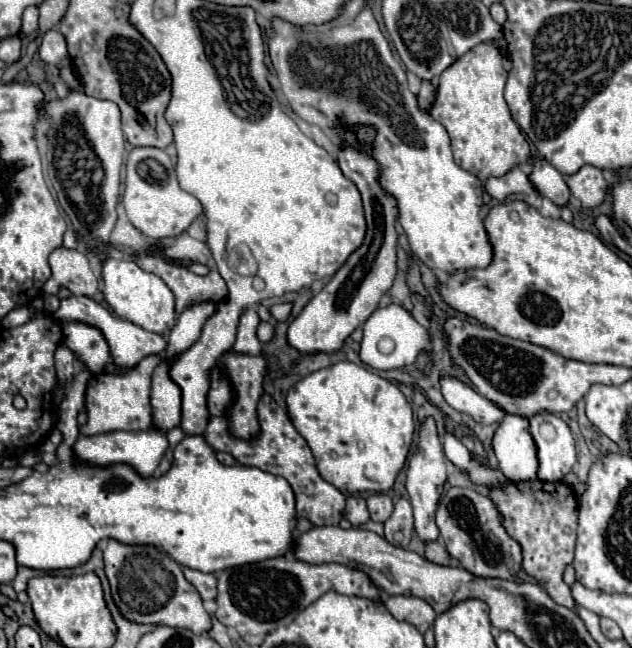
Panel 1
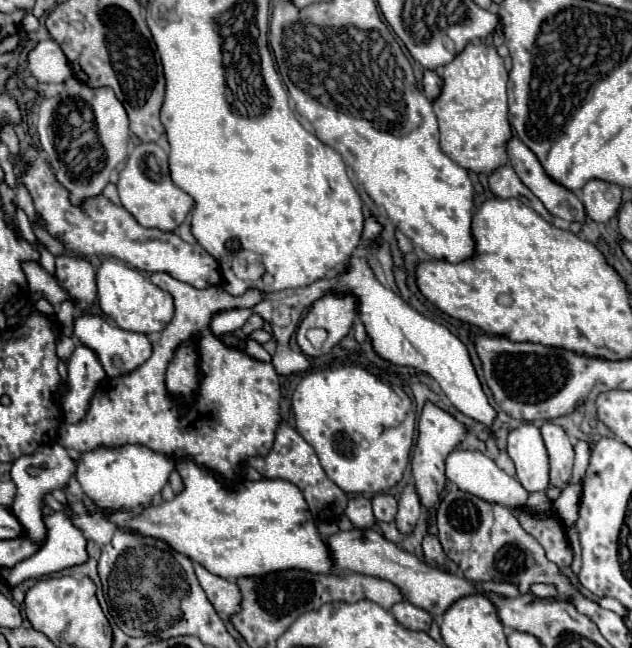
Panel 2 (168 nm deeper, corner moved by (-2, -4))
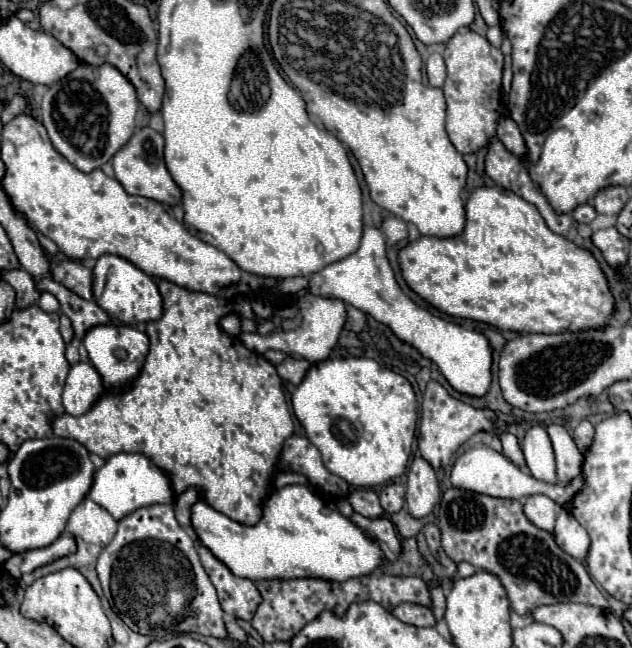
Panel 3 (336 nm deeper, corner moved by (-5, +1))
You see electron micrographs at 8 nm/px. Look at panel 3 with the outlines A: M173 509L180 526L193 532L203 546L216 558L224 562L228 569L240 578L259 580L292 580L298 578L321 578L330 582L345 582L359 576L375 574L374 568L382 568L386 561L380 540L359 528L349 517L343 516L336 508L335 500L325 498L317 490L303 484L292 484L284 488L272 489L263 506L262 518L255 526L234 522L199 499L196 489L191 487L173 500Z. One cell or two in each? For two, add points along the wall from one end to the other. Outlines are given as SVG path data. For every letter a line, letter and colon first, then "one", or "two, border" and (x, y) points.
A: two, border (198, 498), (191, 508), (192, 530)

